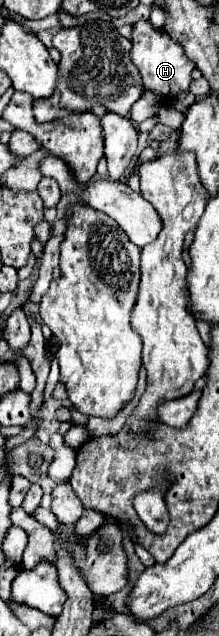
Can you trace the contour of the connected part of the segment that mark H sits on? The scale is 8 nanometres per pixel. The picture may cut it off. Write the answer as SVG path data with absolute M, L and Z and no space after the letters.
M138 20L132 32L132 60L136 62L144 88L160 94L164 100L172 100L180 90L188 90L190 74L194 70L194 62L184 54L184 50L172 40L152 40L152 24L150 20Z

